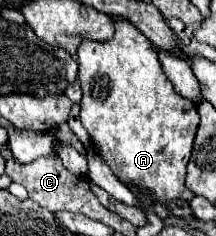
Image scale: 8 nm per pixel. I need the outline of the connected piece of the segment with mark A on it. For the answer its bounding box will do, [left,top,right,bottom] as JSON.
[77,20,199,202]

